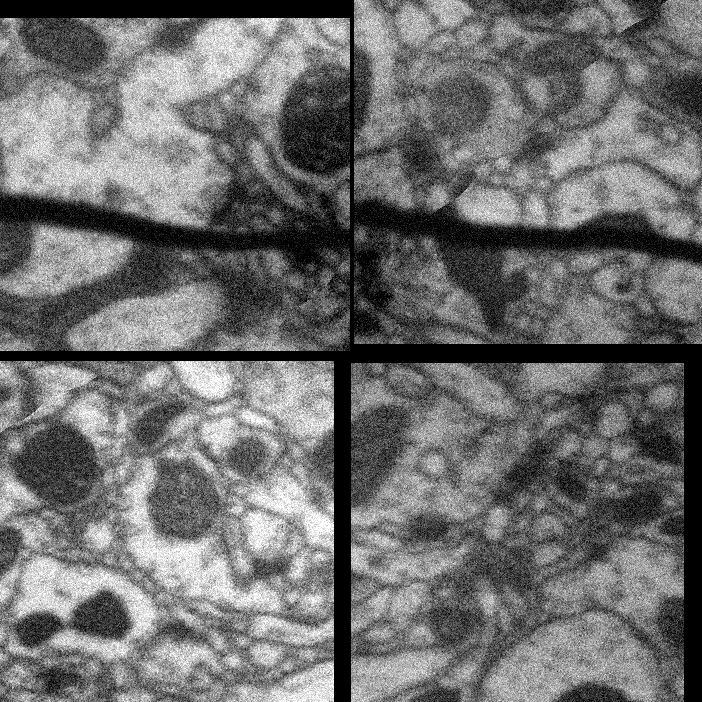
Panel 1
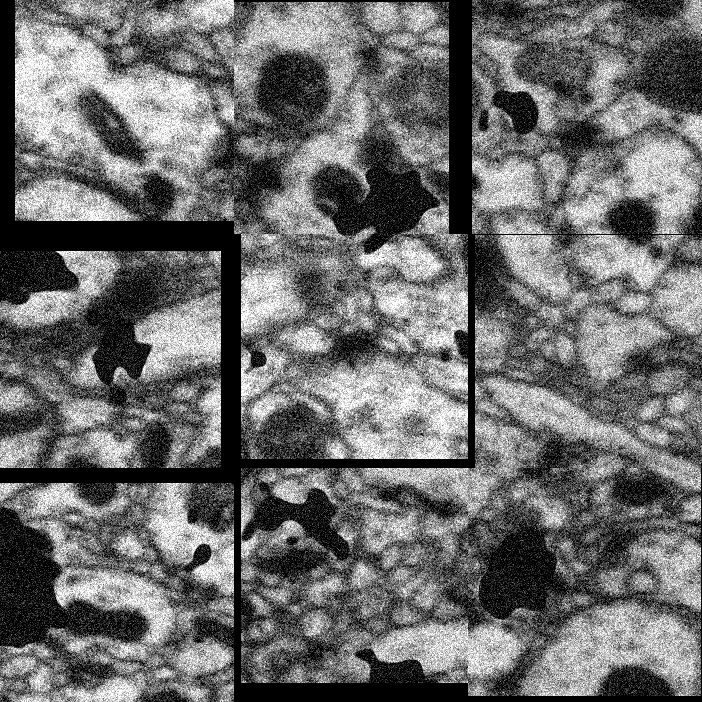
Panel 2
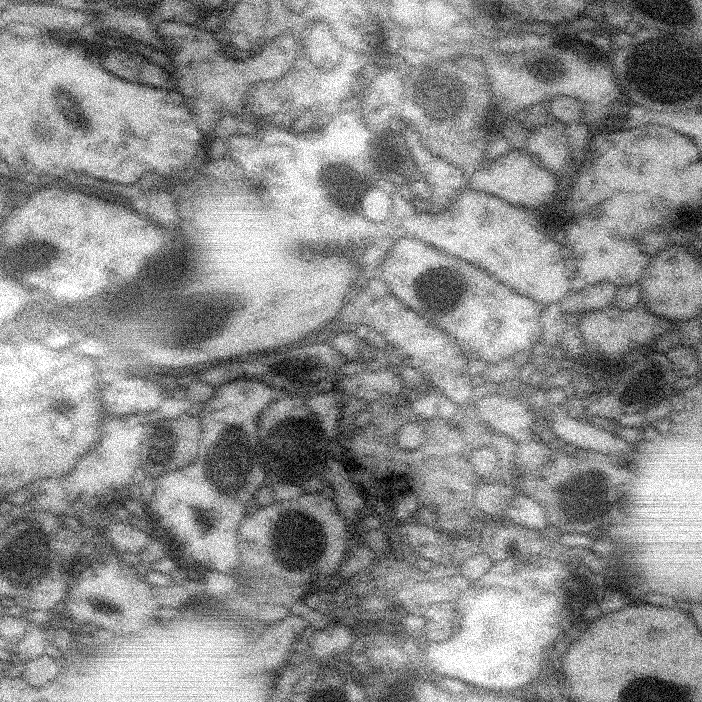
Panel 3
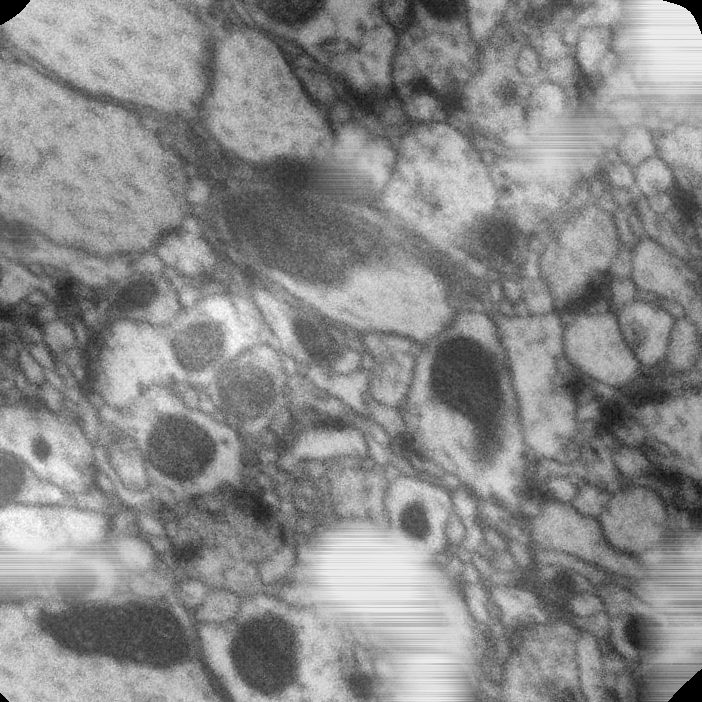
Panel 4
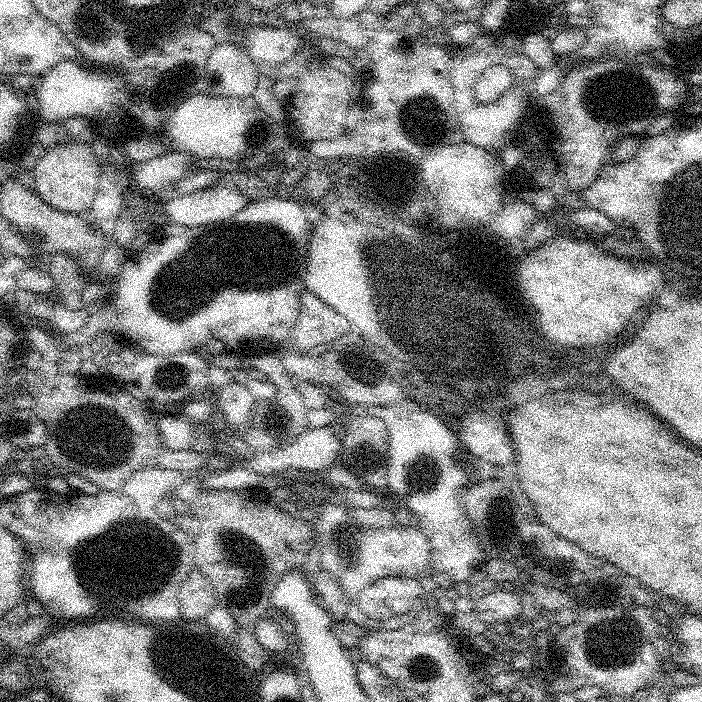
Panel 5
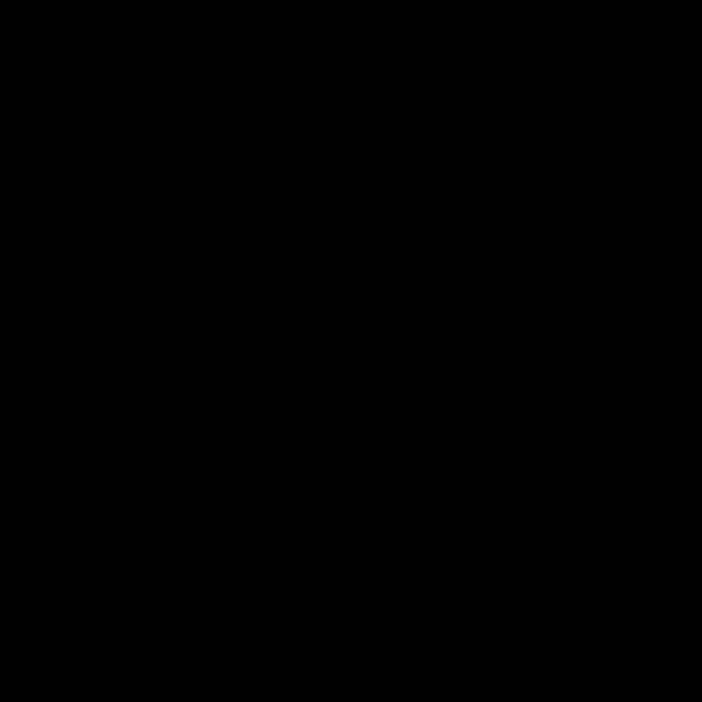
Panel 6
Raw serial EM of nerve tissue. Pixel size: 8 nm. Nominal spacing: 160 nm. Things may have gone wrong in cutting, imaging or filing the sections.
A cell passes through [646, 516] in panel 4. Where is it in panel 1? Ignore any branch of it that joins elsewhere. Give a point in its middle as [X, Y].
[684, 282]

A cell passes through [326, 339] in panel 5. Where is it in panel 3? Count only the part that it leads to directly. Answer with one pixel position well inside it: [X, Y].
[419, 346]

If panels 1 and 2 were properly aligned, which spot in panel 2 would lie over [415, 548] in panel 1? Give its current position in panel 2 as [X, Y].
[450, 524]

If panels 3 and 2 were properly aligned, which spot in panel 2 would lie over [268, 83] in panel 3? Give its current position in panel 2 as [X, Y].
[248, 84]

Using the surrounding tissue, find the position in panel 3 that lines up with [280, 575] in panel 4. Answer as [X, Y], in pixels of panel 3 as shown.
[457, 560]

